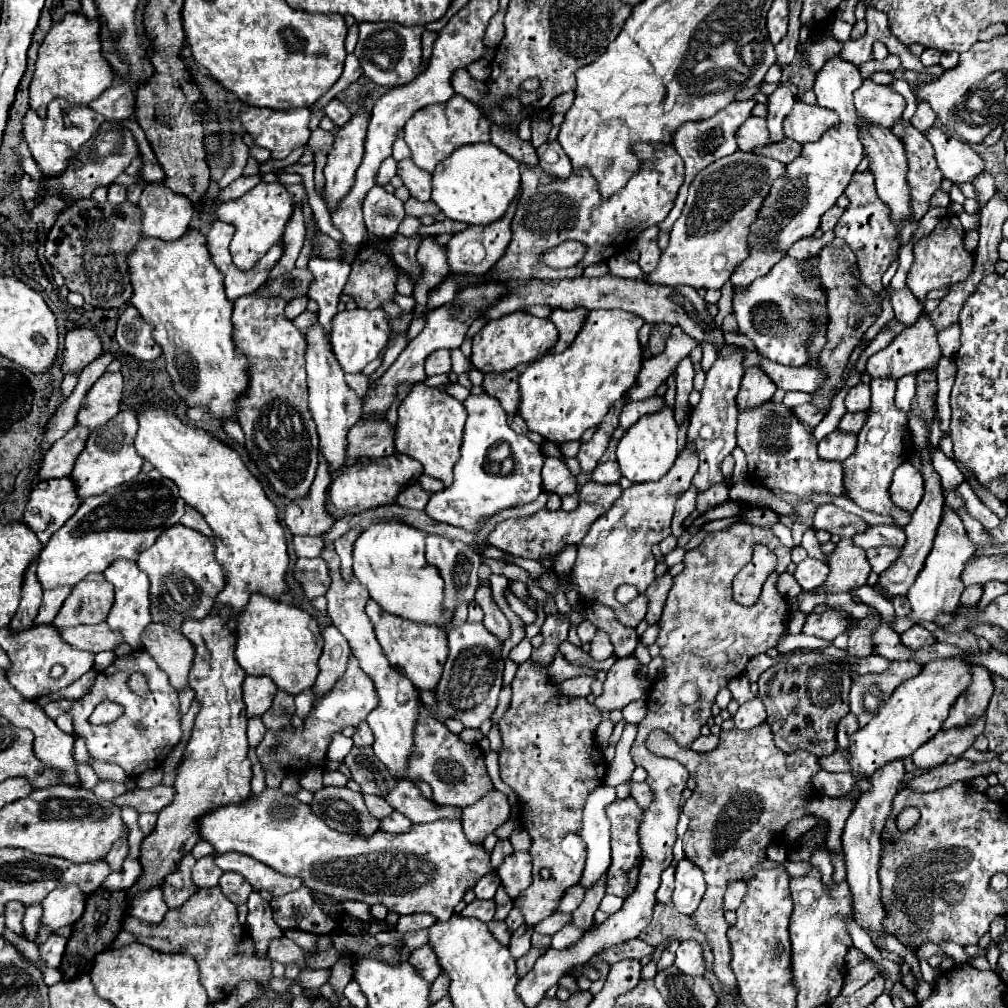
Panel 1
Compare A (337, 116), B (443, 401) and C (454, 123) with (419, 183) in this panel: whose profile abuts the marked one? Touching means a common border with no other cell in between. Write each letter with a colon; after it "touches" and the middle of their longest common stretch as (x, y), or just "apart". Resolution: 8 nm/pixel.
A: apart
B: apart
C: touches (419, 166)

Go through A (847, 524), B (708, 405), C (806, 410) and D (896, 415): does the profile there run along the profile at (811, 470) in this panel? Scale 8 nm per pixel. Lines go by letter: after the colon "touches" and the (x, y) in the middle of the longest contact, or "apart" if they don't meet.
A: touches (813, 517)
B: touches (736, 428)
C: touches (801, 419)
D: touches (844, 480)

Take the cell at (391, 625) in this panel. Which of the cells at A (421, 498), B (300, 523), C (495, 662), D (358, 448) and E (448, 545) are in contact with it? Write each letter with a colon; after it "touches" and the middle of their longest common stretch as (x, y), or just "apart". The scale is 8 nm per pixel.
A: apart
B: apart
C: touches (445, 661)
D: apart
E: apart

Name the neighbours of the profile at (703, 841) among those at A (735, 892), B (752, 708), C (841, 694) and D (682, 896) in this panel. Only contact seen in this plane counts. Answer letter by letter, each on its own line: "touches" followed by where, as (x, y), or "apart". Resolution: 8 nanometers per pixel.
A: touches (725, 891)
B: touches (749, 728)
C: touches (782, 750)
D: touches (703, 878)

